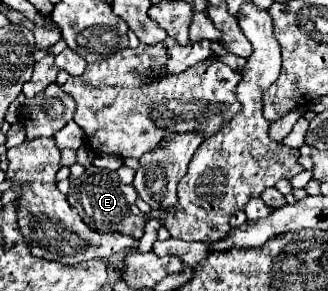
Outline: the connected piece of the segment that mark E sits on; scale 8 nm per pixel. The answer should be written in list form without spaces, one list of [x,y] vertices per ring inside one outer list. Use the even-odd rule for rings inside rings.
[[[88,167],[84,175],[70,183],[68,203],[78,211],[88,227],[100,233],[122,233],[134,239],[140,239],[144,233],[144,213],[136,207],[138,193],[132,185],[124,185],[116,181],[116,171],[106,171],[98,167]]]

